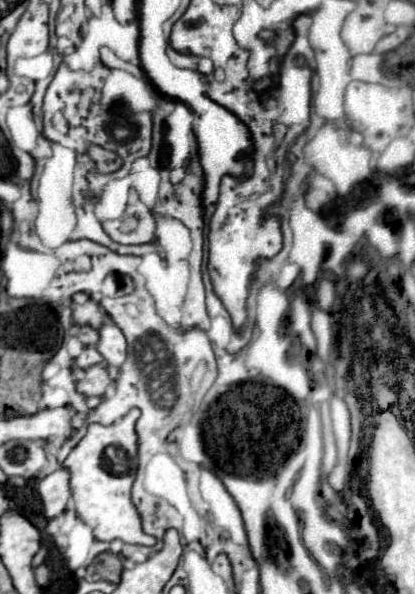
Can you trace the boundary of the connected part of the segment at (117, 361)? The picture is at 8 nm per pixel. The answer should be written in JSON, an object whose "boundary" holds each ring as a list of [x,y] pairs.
{"boundary":[[[105,323],[99,329],[99,343],[97,343],[97,351],[109,361],[109,365],[121,367],[127,355],[127,341],[123,331],[115,325],[115,323]]]}

